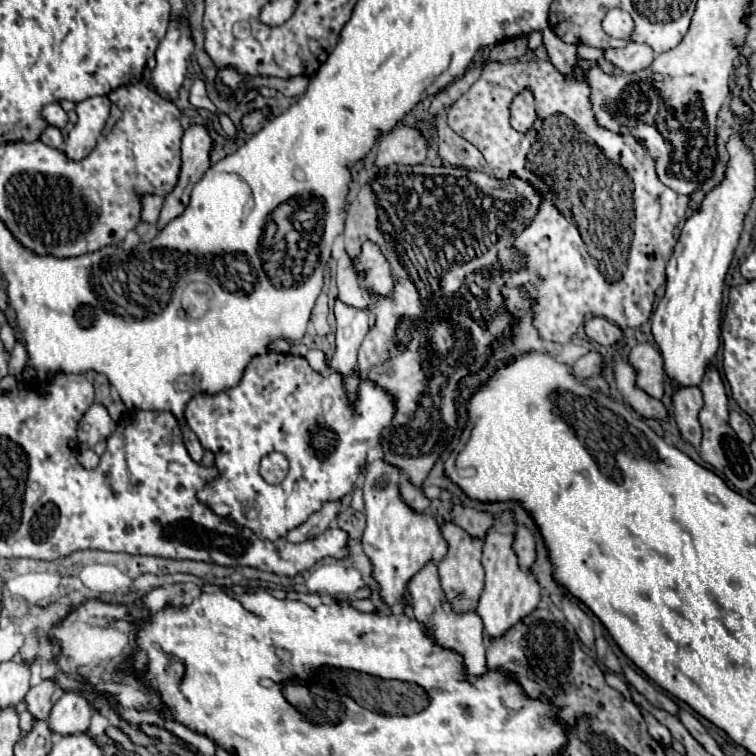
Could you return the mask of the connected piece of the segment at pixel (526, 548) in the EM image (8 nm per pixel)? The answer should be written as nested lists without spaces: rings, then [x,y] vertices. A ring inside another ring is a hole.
[[[524,525],[516,527],[516,553],[524,569],[530,569],[532,563],[536,561],[536,539],[534,533]]]

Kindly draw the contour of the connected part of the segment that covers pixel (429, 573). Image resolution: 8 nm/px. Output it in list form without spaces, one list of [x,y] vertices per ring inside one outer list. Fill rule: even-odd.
[[[426,563],[406,585],[406,591],[408,591],[408,597],[410,597],[410,605],[412,605],[412,611],[416,615],[416,619],[420,623],[424,623],[434,639],[446,647],[446,649],[452,649],[456,653],[460,653],[464,657],[464,663],[466,663],[466,669],[470,675],[484,675],[486,673],[486,645],[484,645],[484,625],[480,621],[480,615],[476,613],[476,609],[468,611],[468,613],[456,613],[450,605],[450,601],[446,599],[442,587],[440,587],[440,577],[438,577],[438,569],[436,569],[436,563]]]

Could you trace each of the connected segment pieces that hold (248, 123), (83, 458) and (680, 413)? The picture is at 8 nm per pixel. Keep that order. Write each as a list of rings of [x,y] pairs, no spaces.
[[[254,111],[254,113],[246,115],[246,117],[242,119],[242,127],[244,127],[244,131],[246,131],[246,133],[256,133],[256,131],[264,125],[266,115],[268,115],[268,111]]]
[[[84,449],[84,451],[78,455],[78,461],[80,461],[86,469],[94,469],[94,467],[98,467],[100,457],[98,457],[92,449]]]
[[[676,387],[672,391],[672,417],[686,441],[694,447],[700,445],[702,429],[698,423],[698,413],[702,409],[702,391],[698,387]]]

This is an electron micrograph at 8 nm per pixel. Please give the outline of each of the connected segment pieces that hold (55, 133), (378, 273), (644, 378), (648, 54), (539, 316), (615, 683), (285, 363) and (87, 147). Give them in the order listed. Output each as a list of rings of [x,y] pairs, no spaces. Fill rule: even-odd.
[[[48,125],[48,127],[42,131],[40,141],[42,141],[42,143],[46,143],[46,145],[50,145],[50,147],[56,147],[56,149],[62,149],[62,147],[64,147],[62,131],[60,131],[60,129],[56,129],[56,127],[52,127],[52,125]]]
[[[366,241],[362,245],[360,255],[354,259],[354,271],[356,271],[360,287],[366,291],[368,297],[372,295],[390,297],[396,279],[388,259],[382,255],[376,243]]]
[[[648,343],[632,347],[628,353],[628,363],[636,371],[636,387],[646,391],[654,399],[664,395],[664,363],[662,355]]]
[[[628,41],[624,49],[606,49],[604,59],[624,73],[636,73],[646,69],[654,61],[654,53],[652,49],[648,49],[648,45]]]
[[[514,61],[514,63],[488,63],[482,69],[480,79],[452,105],[452,109],[448,111],[448,125],[452,127],[454,133],[458,133],[460,137],[464,137],[466,141],[470,141],[472,145],[476,145],[480,149],[480,153],[484,155],[486,163],[490,167],[494,167],[494,177],[508,177],[508,173],[516,173],[518,177],[524,177],[526,181],[532,181],[532,185],[536,185],[536,189],[540,189],[542,195],[542,205],[538,215],[534,217],[534,221],[530,223],[530,227],[524,229],[524,233],[520,233],[520,237],[516,237],[516,249],[520,253],[526,255],[526,271],[530,273],[540,273],[542,281],[540,283],[526,283],[526,291],[536,299],[536,325],[542,333],[544,339],[556,341],[556,343],[568,343],[568,339],[576,333],[576,329],[580,327],[580,323],[584,321],[586,313],[592,315],[600,315],[606,317],[610,321],[614,321],[618,327],[628,329],[628,327],[640,327],[642,323],[648,321],[650,313],[652,313],[652,305],[654,305],[654,291],[666,281],[664,275],[664,267],[672,255],[672,249],[676,245],[674,239],[674,229],[676,225],[686,217],[686,207],[688,207],[688,197],[678,195],[676,191],[672,191],[670,187],[666,187],[664,183],[658,181],[656,171],[654,171],[654,161],[652,157],[648,157],[644,145],[640,145],[640,139],[632,137],[632,135],[616,135],[612,131],[600,129],[596,125],[594,113],[590,109],[590,101],[588,101],[588,83],[586,81],[574,81],[564,77],[562,73],[558,73],[554,69],[554,65],[550,61]],[[530,89],[534,99],[536,99],[536,113],[538,113],[538,121],[534,123],[534,127],[528,133],[518,133],[516,129],[512,129],[510,125],[510,103],[512,99],[518,95],[518,91]],[[626,233],[630,233],[630,243],[626,243]]]
[[[604,672],[604,676],[608,685],[617,691],[620,691],[626,699],[632,701],[630,690],[628,689],[626,681],[623,677],[610,672]]]
[[[270,351],[250,361],[234,389],[226,389],[216,395],[196,395],[186,407],[186,421],[196,437],[200,437],[202,447],[214,453],[220,469],[220,477],[198,493],[200,501],[210,505],[210,509],[220,517],[236,521],[256,535],[274,541],[284,537],[296,525],[304,523],[312,513],[316,513],[316,509],[320,509],[324,501],[334,501],[348,495],[360,477],[368,451],[378,443],[382,429],[392,423],[396,403],[386,389],[362,377],[358,399],[350,401],[342,387],[342,379],[344,377],[338,371],[322,377],[304,357]],[[272,451],[280,451],[290,461],[290,471],[280,485],[268,485],[258,473],[260,459]]]
[[[90,97],[76,103],[78,121],[66,139],[66,155],[70,159],[84,159],[94,147],[104,129],[104,123],[110,117],[110,99]]]

